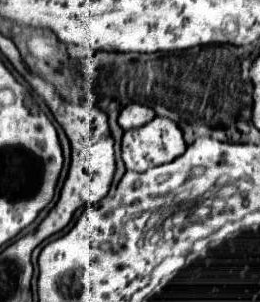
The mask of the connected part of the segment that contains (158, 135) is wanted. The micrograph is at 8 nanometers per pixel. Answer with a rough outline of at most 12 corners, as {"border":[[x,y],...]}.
{"border":[[165,117],[127,129],[121,159],[143,173],[185,151],[181,129]]}

